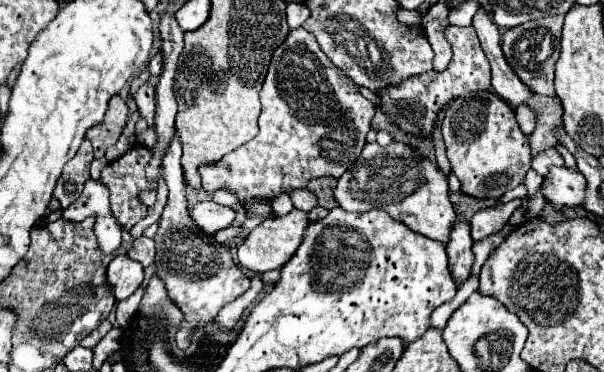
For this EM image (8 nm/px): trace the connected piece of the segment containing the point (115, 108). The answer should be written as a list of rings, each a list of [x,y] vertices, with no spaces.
[[[115,95],[111,101],[109,101],[109,109],[107,109],[107,115],[103,119],[103,123],[99,125],[93,125],[89,131],[87,131],[87,139],[93,143],[93,153],[95,157],[105,157],[105,149],[107,147],[113,147],[125,127],[125,121],[127,121],[127,115],[129,115],[129,109],[125,105],[125,101]]]

